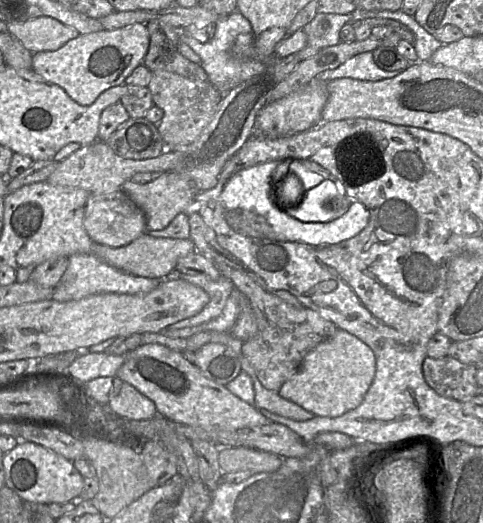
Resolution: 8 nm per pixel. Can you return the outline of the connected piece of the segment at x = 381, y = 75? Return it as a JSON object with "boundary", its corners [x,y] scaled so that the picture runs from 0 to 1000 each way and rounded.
{"boundary":[[[772,99],[739,103],[694,132],[658,141],[650,151],[683,155],[700,149],[725,149],[749,155],[807,151],[834,136],[797,136],[774,119]]]}

